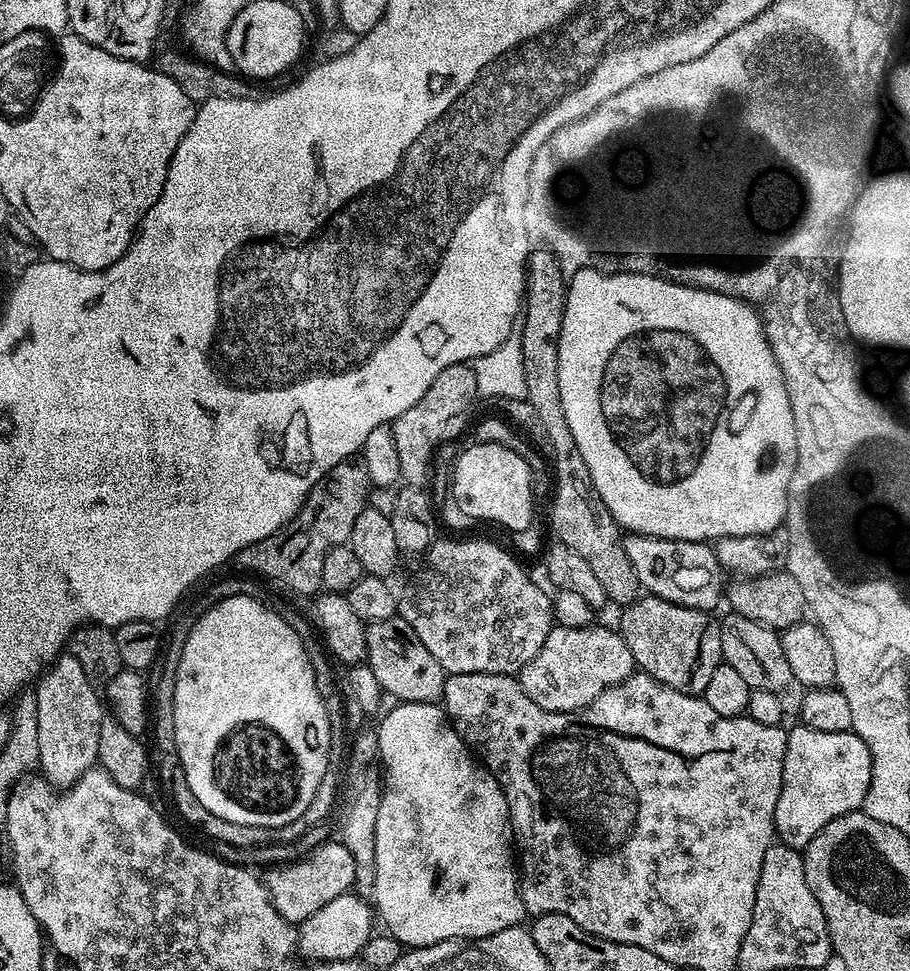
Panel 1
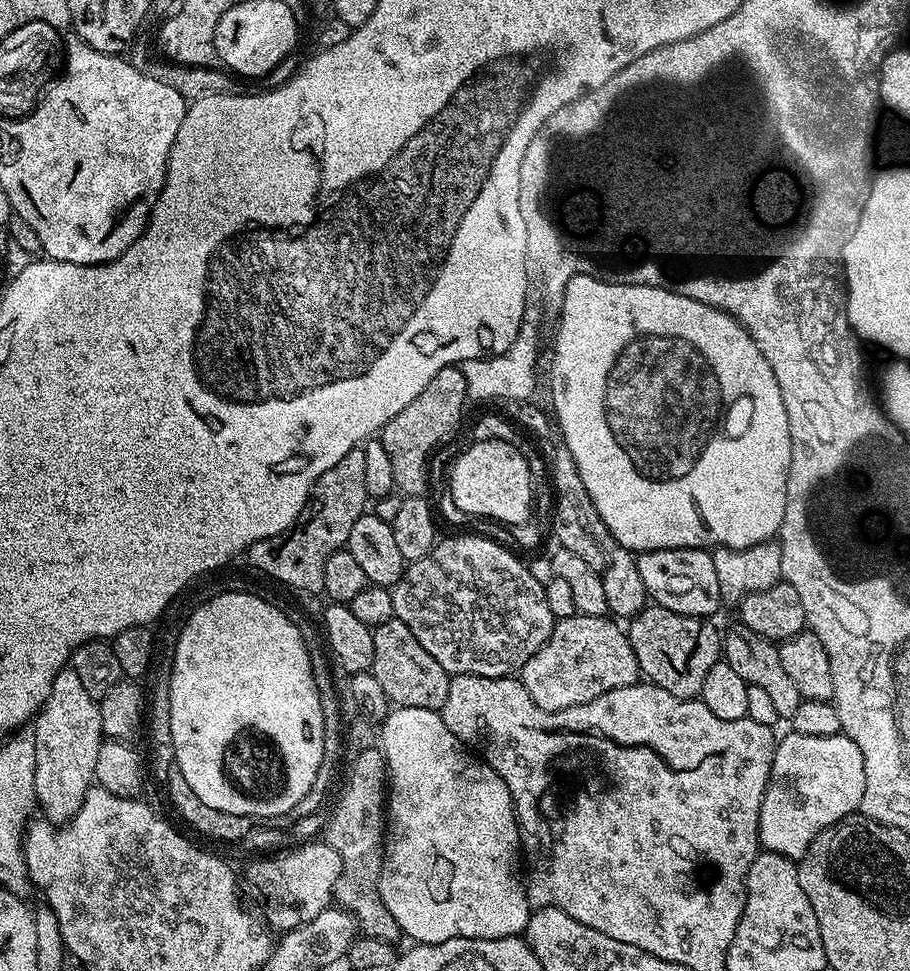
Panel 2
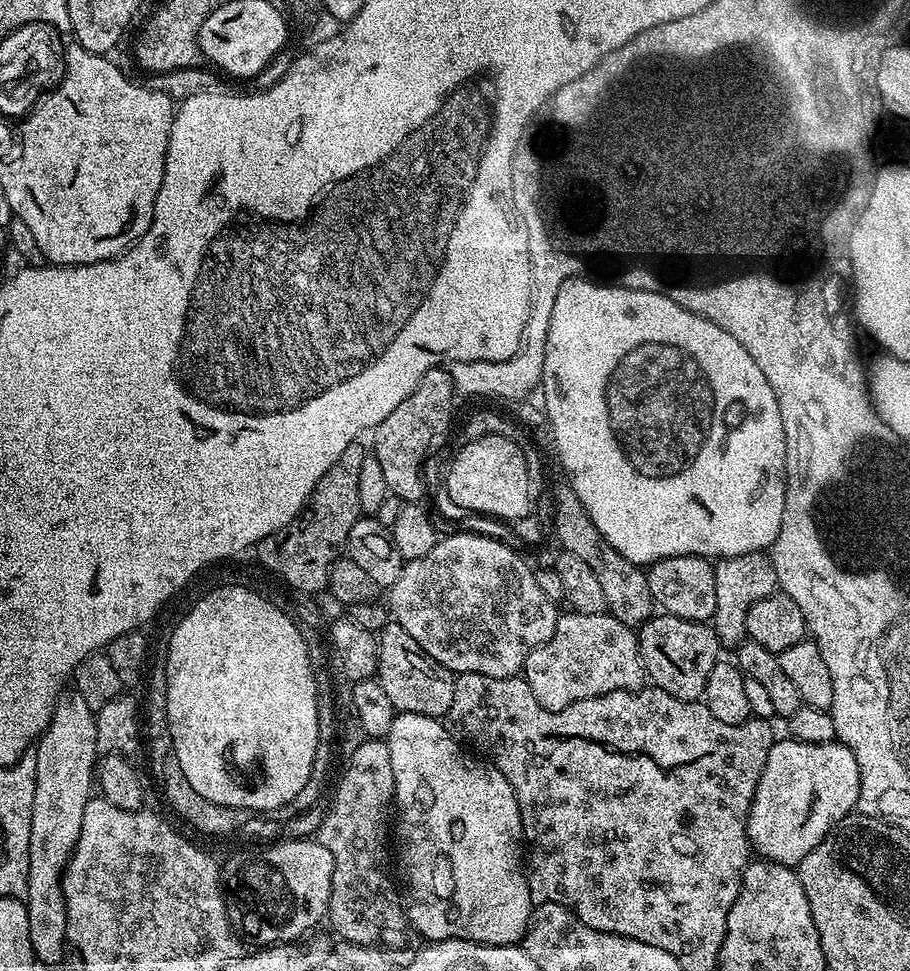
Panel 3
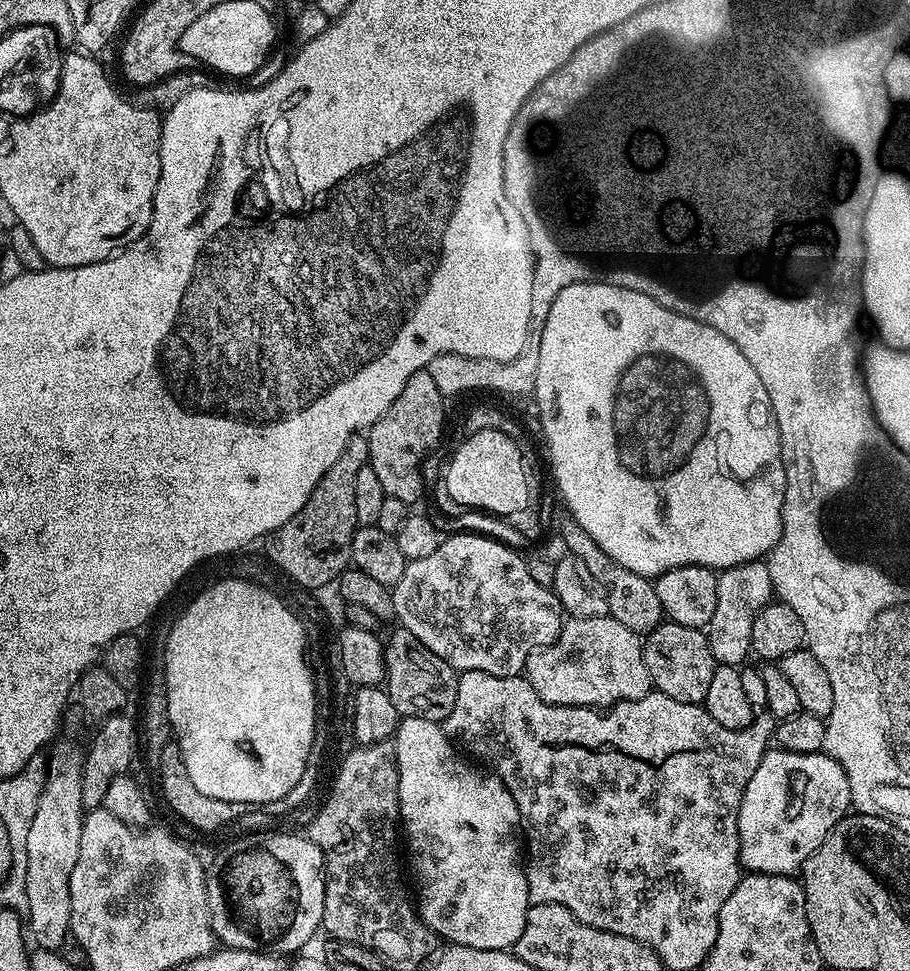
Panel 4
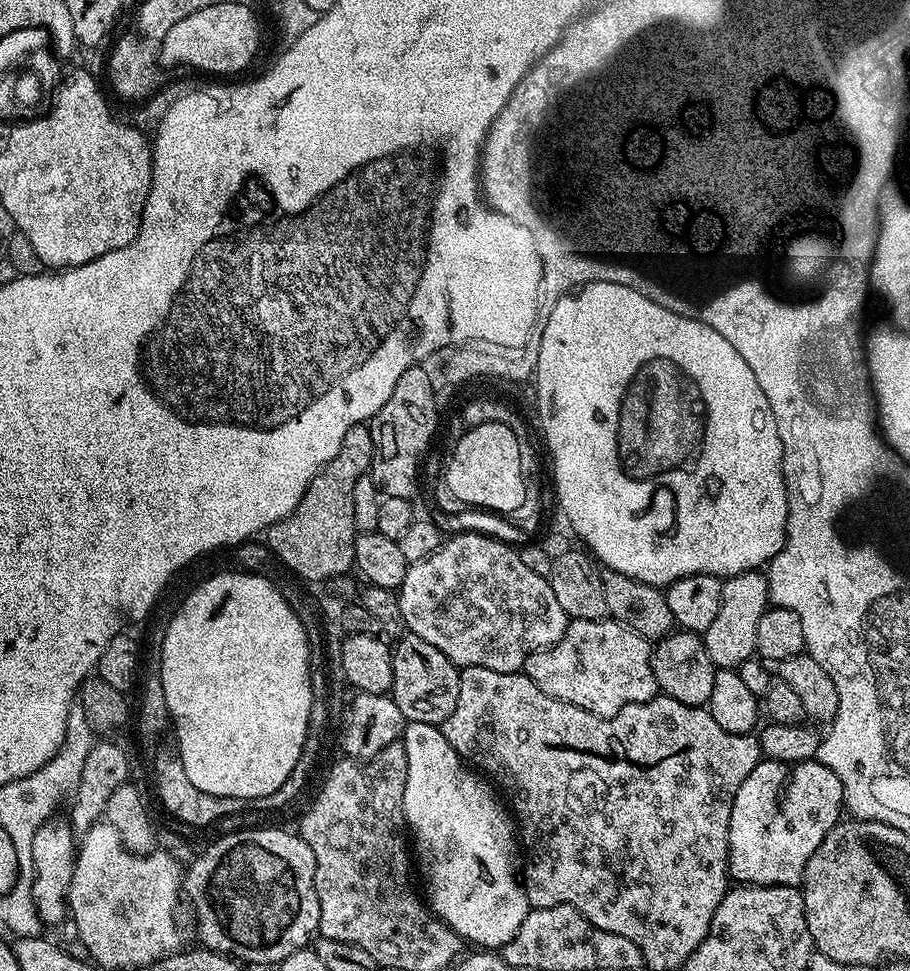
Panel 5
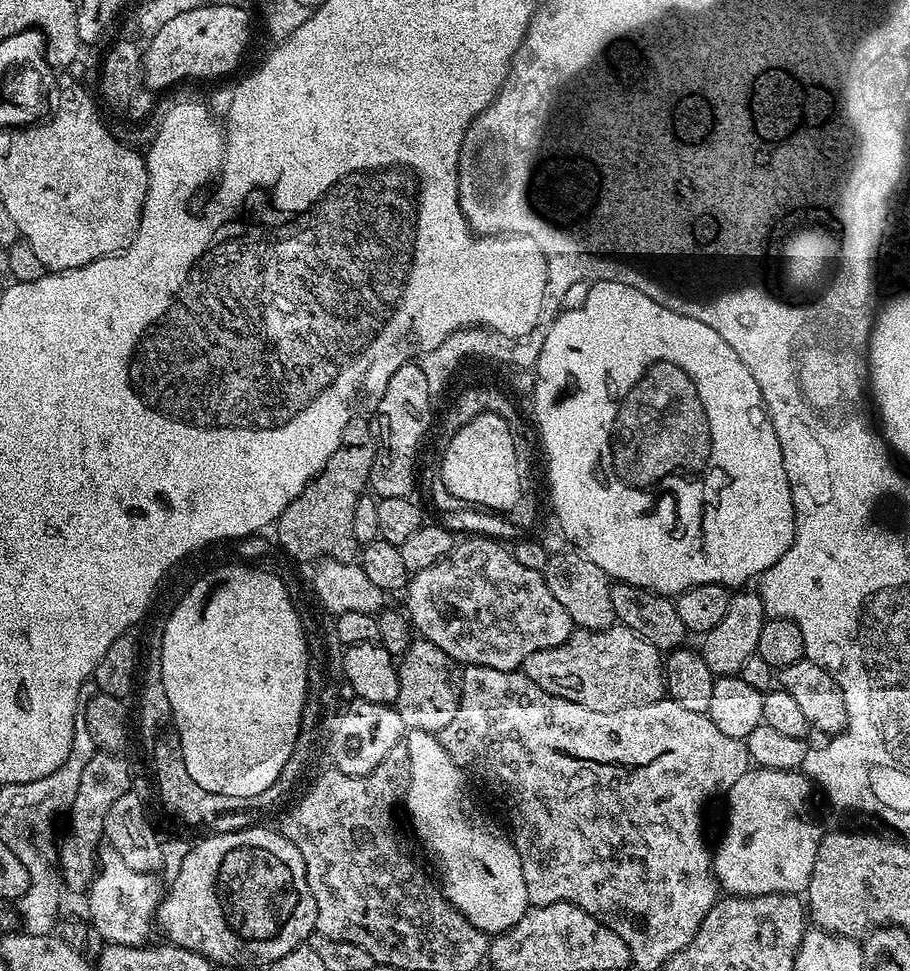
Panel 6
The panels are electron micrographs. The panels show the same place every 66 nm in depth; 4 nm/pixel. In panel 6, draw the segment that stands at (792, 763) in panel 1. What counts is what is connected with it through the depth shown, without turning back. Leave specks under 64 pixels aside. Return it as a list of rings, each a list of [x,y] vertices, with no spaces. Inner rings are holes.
[[[755,766],[730,786],[720,845],[712,852],[712,873],[728,896],[794,896],[807,889],[822,835],[822,828],[804,817],[812,791],[814,785],[803,771]]]

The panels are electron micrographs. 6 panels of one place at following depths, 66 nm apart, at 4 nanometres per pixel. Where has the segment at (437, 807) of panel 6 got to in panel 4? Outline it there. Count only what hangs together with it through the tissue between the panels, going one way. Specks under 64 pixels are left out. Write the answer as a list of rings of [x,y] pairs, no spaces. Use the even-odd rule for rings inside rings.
[[[405,716],[394,741],[400,768],[400,820],[403,835],[408,835],[408,856],[420,887],[420,919],[448,944],[499,952],[515,949],[518,938],[522,938],[522,930],[526,930],[530,901],[528,873],[522,859],[520,811],[510,790],[506,790],[504,783],[491,771],[479,772],[475,763],[465,759],[437,721]]]

